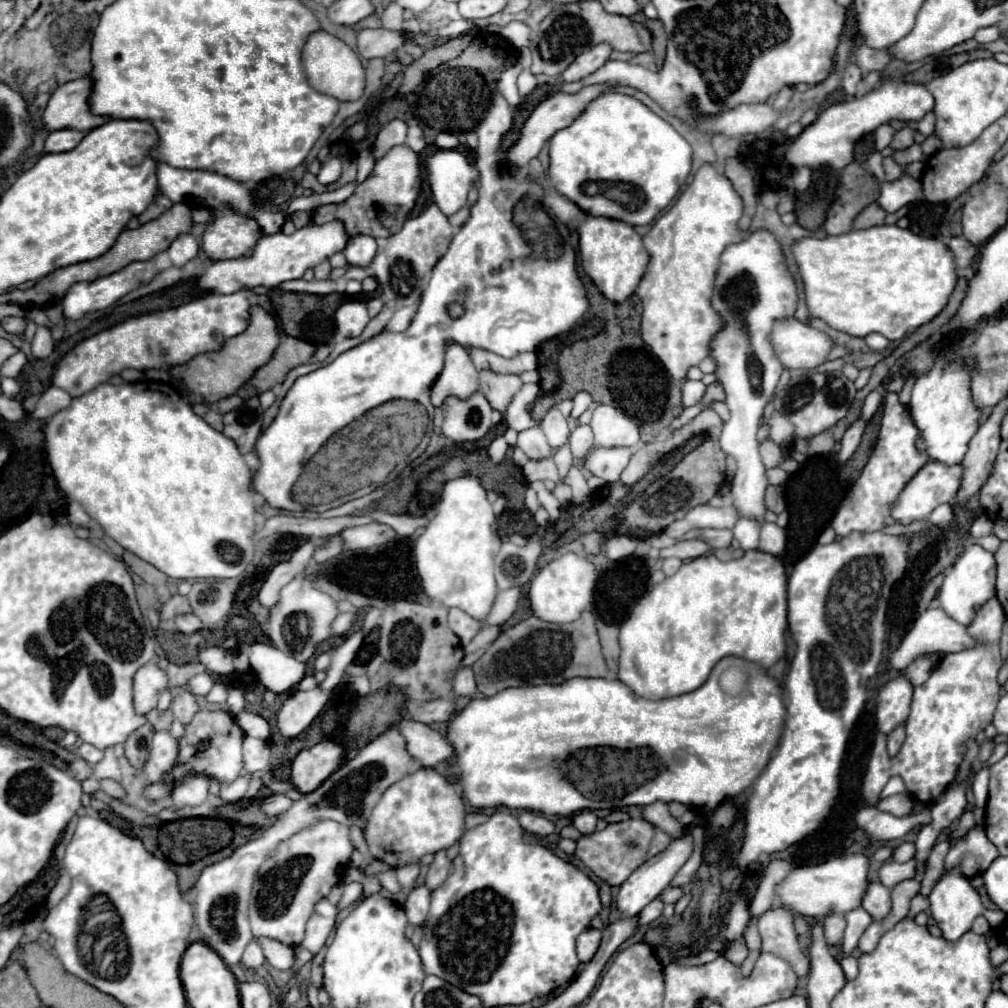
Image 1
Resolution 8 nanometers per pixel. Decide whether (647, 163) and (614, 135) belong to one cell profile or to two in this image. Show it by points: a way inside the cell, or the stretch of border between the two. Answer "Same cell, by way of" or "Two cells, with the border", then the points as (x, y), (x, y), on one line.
Same cell, by way of (624, 159)

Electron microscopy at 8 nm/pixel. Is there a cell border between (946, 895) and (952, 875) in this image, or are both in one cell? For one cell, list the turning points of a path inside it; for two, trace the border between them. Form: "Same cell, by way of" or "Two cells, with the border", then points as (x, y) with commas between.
Same cell, by way of (953, 886)

